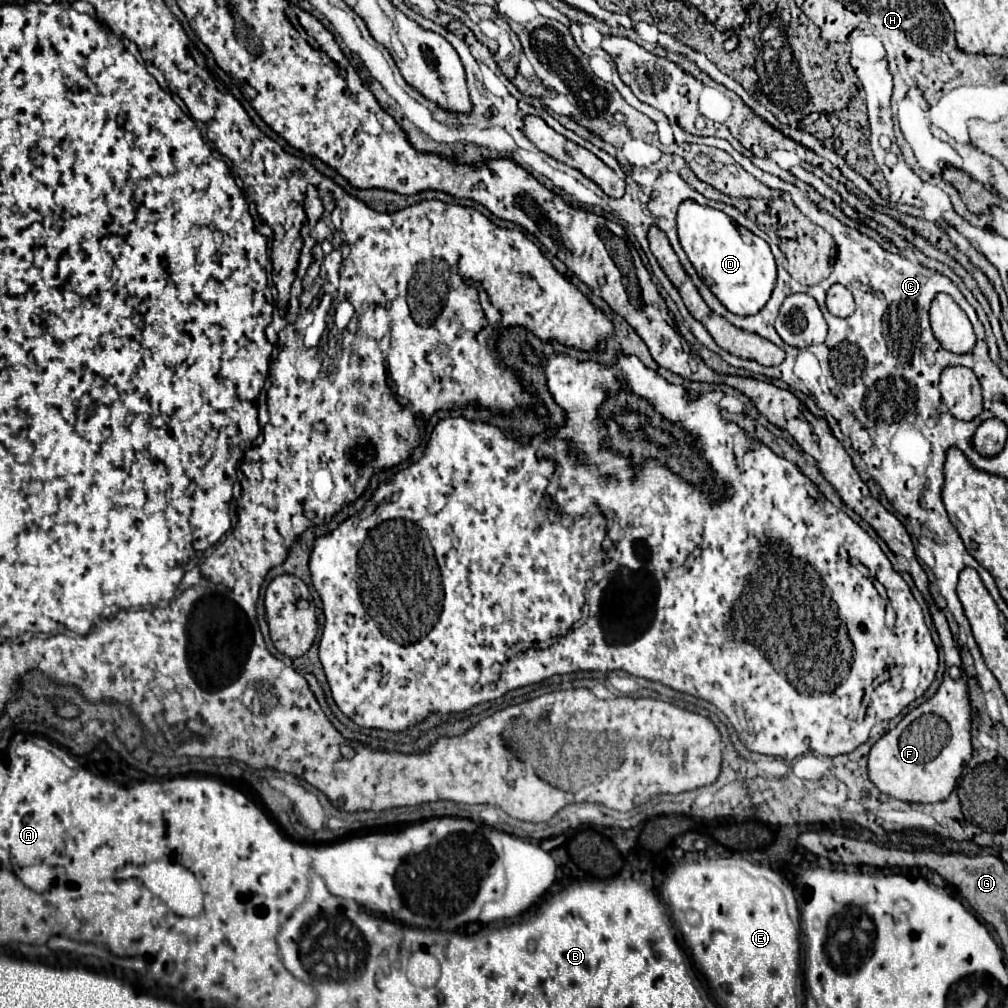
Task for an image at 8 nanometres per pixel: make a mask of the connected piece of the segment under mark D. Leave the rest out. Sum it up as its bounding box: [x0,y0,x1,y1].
[677,200,777,316]

